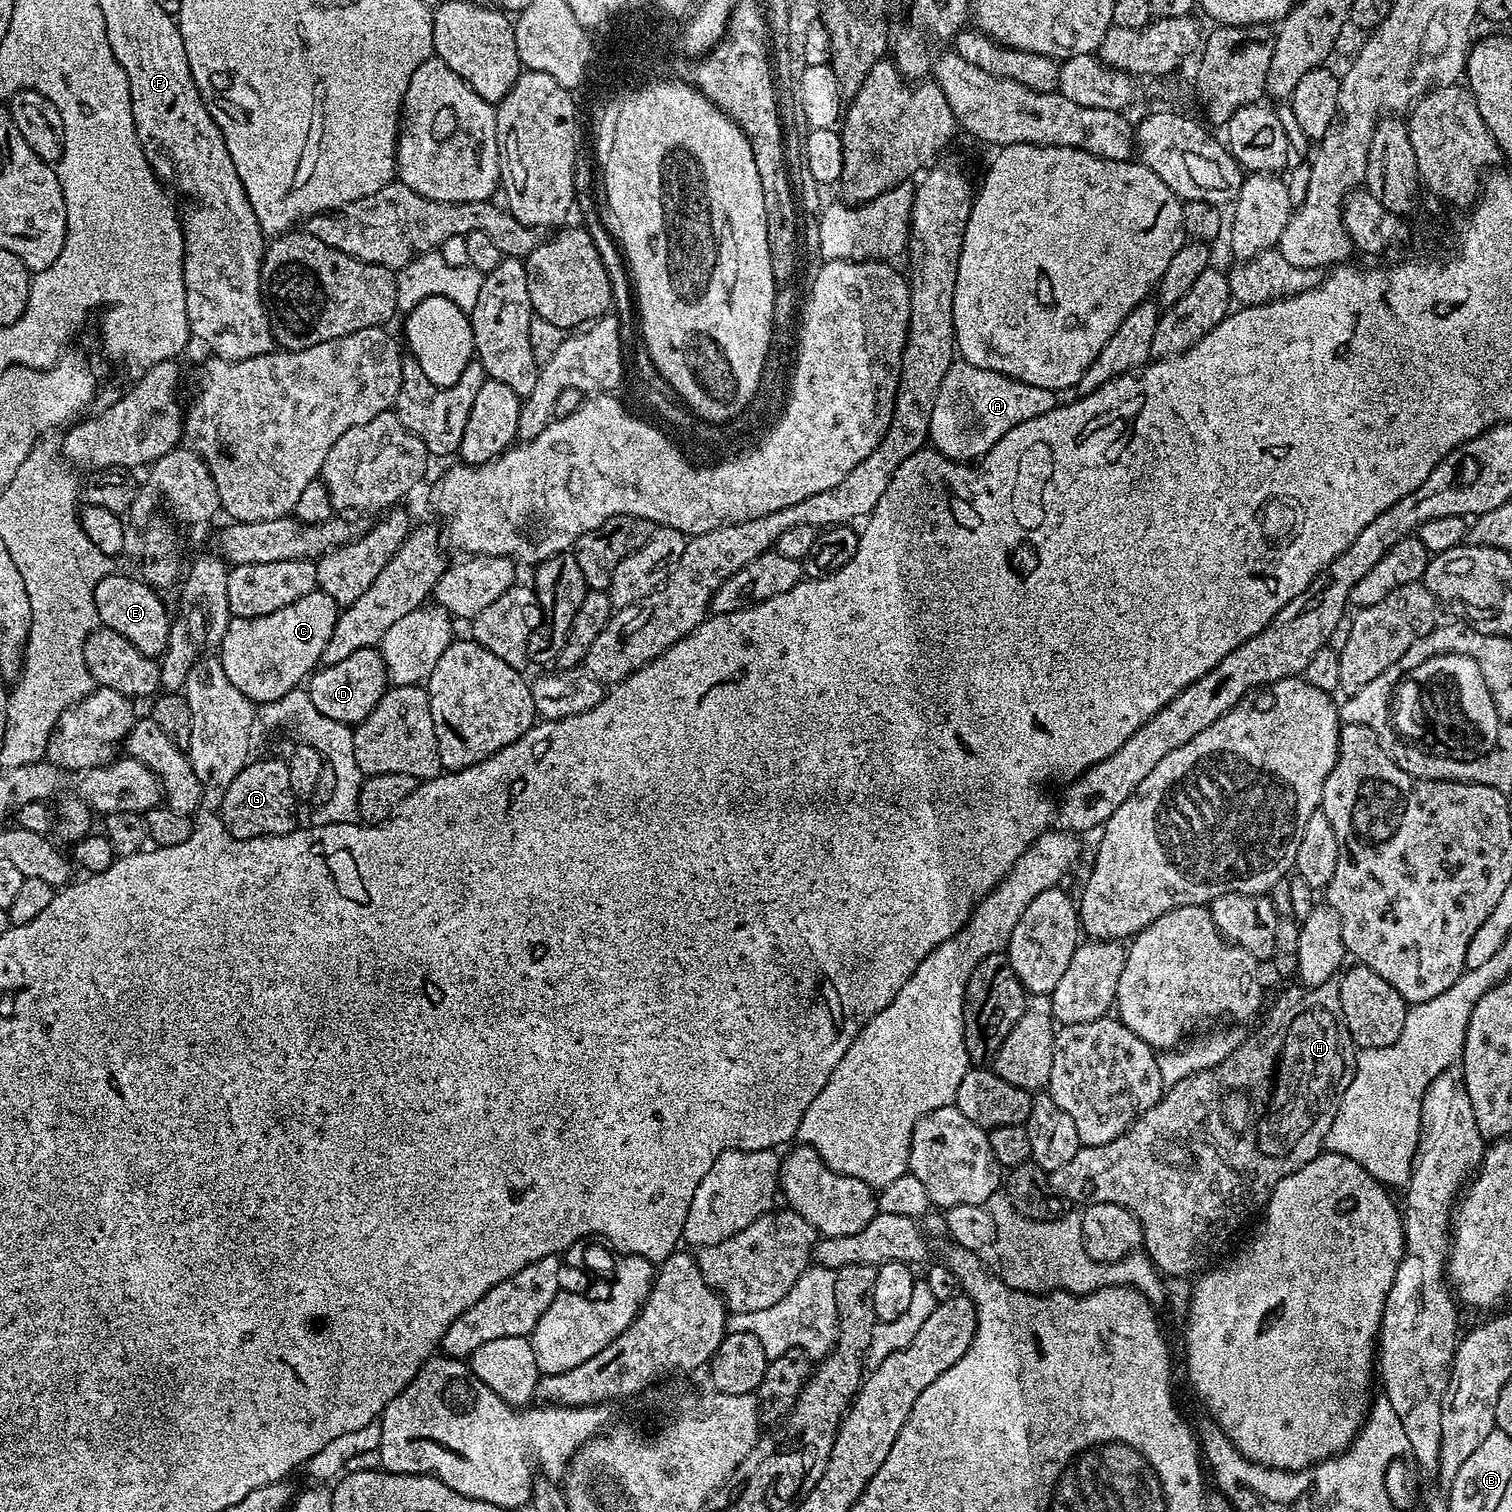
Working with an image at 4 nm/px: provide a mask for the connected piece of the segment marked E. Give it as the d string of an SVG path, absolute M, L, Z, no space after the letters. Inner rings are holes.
M113 574L99 580L92 603L95 615L103 627L112 628L122 634L122 638L134 642L134 646L138 646L142 654L159 658L168 648L173 621L173 617L168 616L168 608L160 596L163 595L143 579L135 580L132 576Z

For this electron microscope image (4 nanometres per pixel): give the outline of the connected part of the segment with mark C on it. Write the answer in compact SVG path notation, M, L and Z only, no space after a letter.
M317 590L298 598L298 602L290 602L290 606L282 606L282 610L274 610L274 614L254 618L233 616L218 645L226 678L256 706L290 694L290 690L301 687L320 664L322 650L326 650L326 642L330 642L330 634L334 634L337 615L334 598Z

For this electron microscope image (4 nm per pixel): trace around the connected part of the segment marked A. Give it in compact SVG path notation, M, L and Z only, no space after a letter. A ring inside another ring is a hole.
M956 358L942 378L938 398L934 398L934 414L930 414L928 438L931 447L948 460L960 462L960 452L965 447L979 458L991 450L994 442L1002 438L1002 434L1006 434L1022 422L1030 422L1030 418L1046 414L1051 408L1057 407L1057 404L1057 393L1042 386L1030 386L1030 382L1022 382L1013 376L998 374L994 370L975 368L965 360ZM960 396L972 411L973 424L969 426L968 437L965 440L964 412L960 409Z

